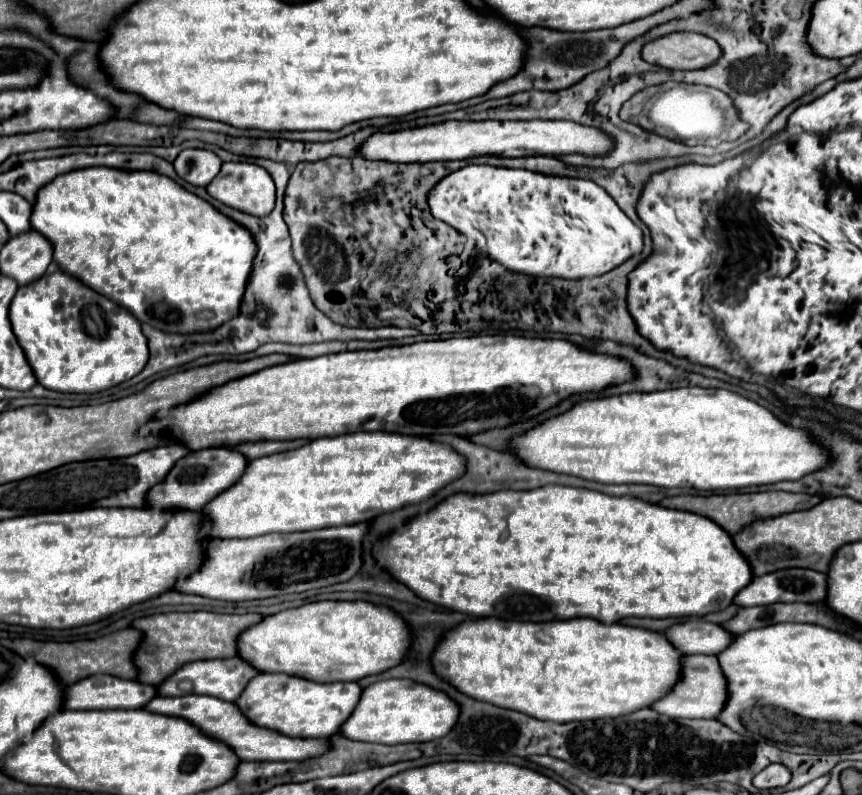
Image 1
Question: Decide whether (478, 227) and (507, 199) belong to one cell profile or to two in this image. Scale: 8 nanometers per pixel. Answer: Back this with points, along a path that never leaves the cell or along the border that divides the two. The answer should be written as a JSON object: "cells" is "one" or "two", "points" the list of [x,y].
{"cells":"one","points":[[493,214]]}

